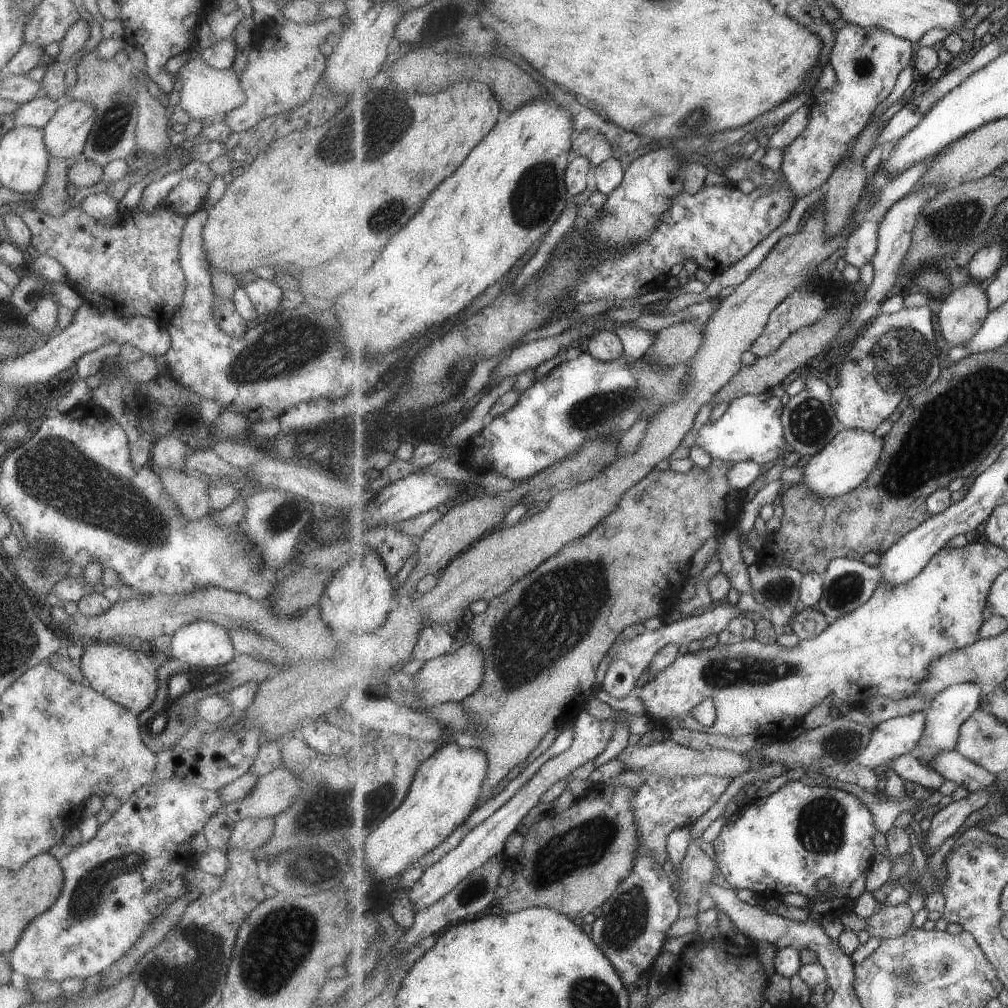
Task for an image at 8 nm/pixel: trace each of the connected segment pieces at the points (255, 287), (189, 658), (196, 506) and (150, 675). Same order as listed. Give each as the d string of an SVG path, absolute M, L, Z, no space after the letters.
M258 277L257 280L244 284L243 287L259 318L265 318L280 309L279 302L283 292L275 282Z
M195 621L183 625L171 636L167 655L192 669L202 667L209 671L212 668L223 666L236 655L227 631L222 626L209 621Z
M155 468L155 472L185 520L199 520L211 512L207 479L171 468Z
M93 642L91 645L83 649L79 659L79 668L85 677L89 688L96 690L99 694L106 696L109 700L116 702L119 706L126 708L137 716L146 708L151 706L155 694L157 694L157 668L153 666L153 662L149 660L150 651L147 647L143 649L129 649L116 643L99 643Z

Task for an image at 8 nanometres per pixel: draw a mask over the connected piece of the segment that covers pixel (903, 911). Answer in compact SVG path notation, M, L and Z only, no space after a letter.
M908 902L895 906L883 904L867 919L866 929L871 936L878 936L881 939L897 938L913 927L915 915Z

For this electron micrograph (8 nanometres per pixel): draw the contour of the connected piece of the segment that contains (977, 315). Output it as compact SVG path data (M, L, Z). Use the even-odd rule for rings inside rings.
M973 282L951 291L938 313L945 348L965 345L975 338L989 313L987 291L979 283Z

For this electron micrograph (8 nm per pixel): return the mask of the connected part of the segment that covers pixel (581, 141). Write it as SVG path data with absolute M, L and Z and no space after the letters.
M584 130L574 140L572 146L573 157L586 156L596 168L613 157L614 148L607 136L596 130Z

